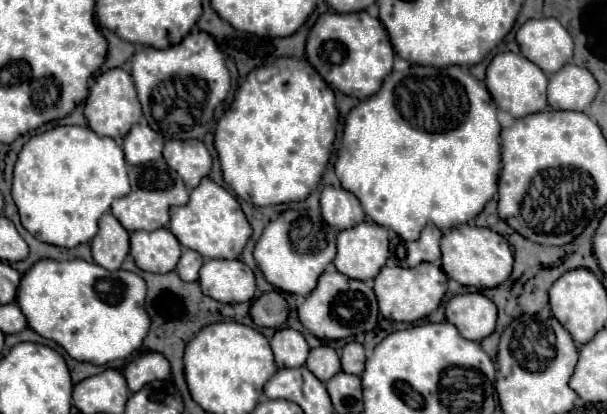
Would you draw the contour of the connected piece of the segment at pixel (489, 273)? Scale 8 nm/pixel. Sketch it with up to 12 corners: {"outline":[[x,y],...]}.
{"outline":[[490,228],[444,232],[442,270],[470,288],[512,272],[508,242]]}

